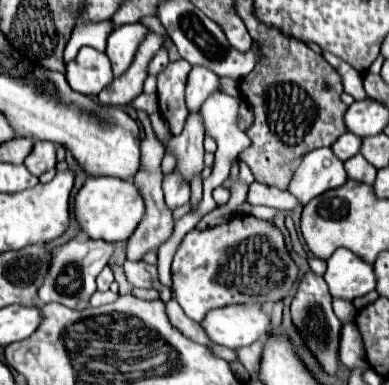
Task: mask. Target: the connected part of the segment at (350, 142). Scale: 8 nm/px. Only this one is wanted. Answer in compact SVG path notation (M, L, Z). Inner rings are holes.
M345 132L345 134L331 146L331 150L335 152L337 158L341 158L341 160L345 162L345 160L349 160L351 156L355 156L355 154L361 152L361 144L363 144L363 138L361 138L361 136L357 136L357 134L353 134L353 132Z

